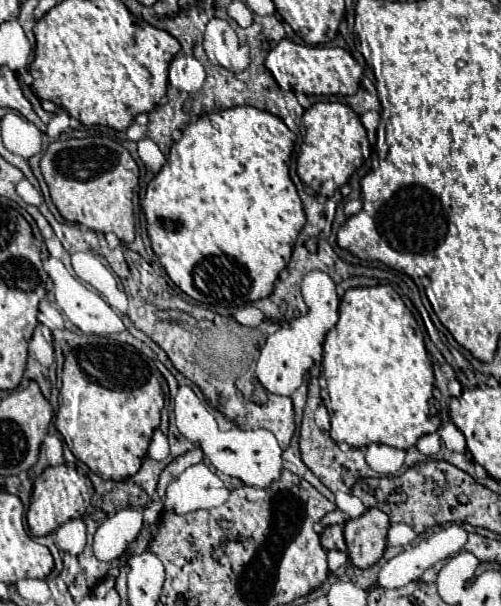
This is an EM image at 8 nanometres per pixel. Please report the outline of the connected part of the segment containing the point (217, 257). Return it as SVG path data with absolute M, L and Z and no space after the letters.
M232 107L232 109L224 109L218 113L208 113L202 115L198 121L190 123L184 131L182 131L182 139L176 141L170 149L168 161L166 165L160 169L160 173L148 183L146 187L146 195L142 199L142 209L148 221L148 237L152 243L154 253L158 255L162 267L166 269L168 277L192 299L196 299L198 303L204 305L220 305L220 307L242 307L246 303L252 303L256 299L264 299L272 293L274 281L278 279L278 273L288 265L290 255L292 255L292 245L300 233L300 229L304 227L304 209L300 203L300 197L296 193L296 187L290 179L290 157L292 157L292 149L294 149L294 141L296 135L284 125L284 121L272 113L260 111L256 107Z

